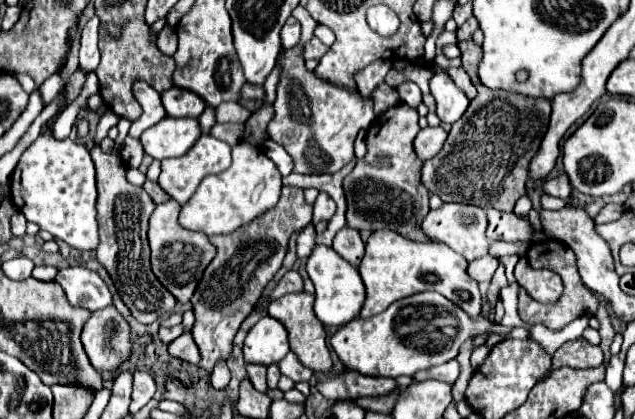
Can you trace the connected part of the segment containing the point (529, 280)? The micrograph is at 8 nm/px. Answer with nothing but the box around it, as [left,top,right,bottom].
[515,258,563,302]

